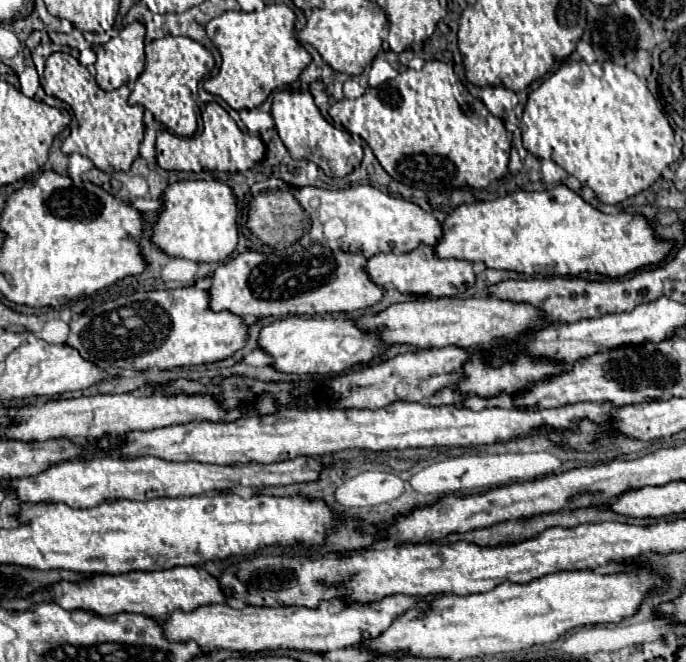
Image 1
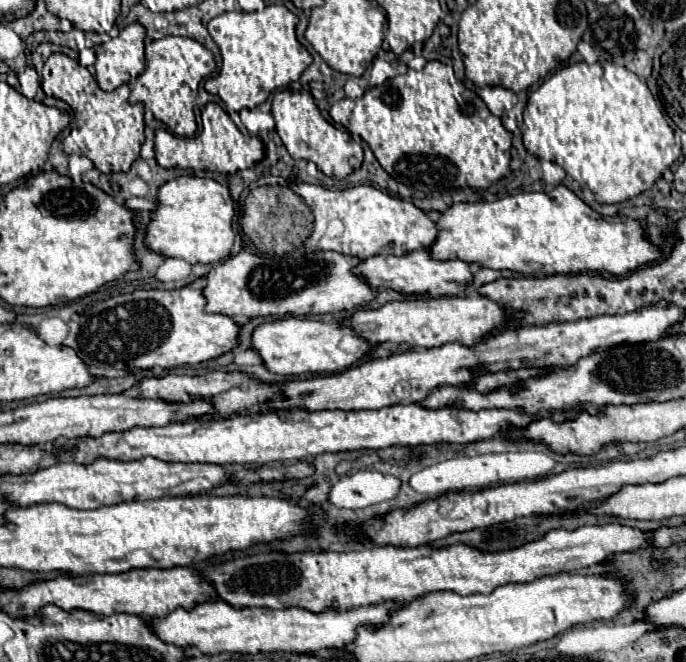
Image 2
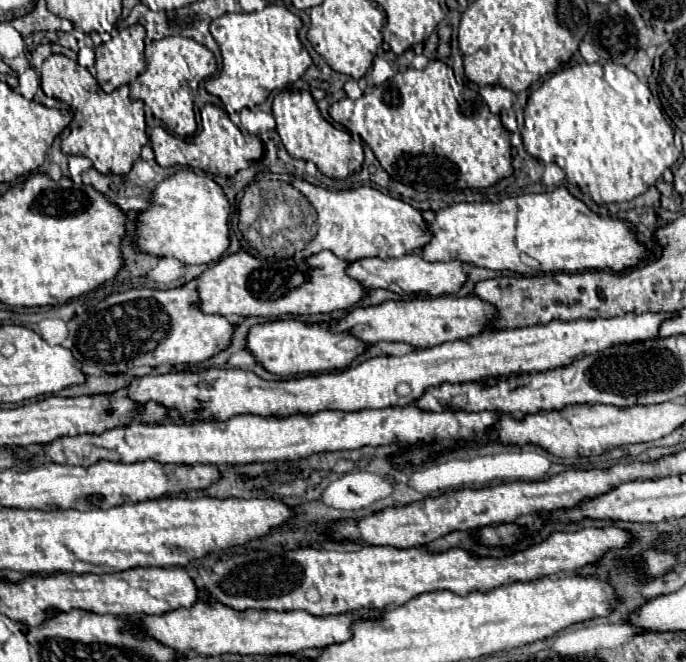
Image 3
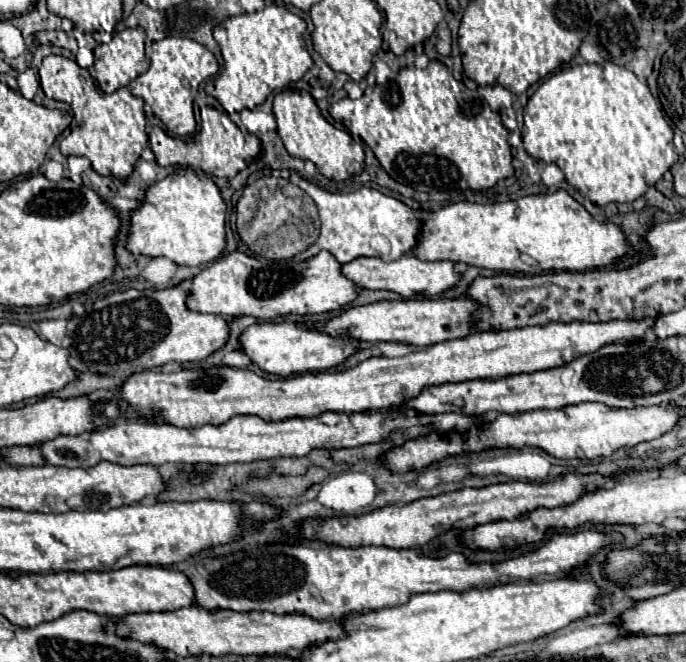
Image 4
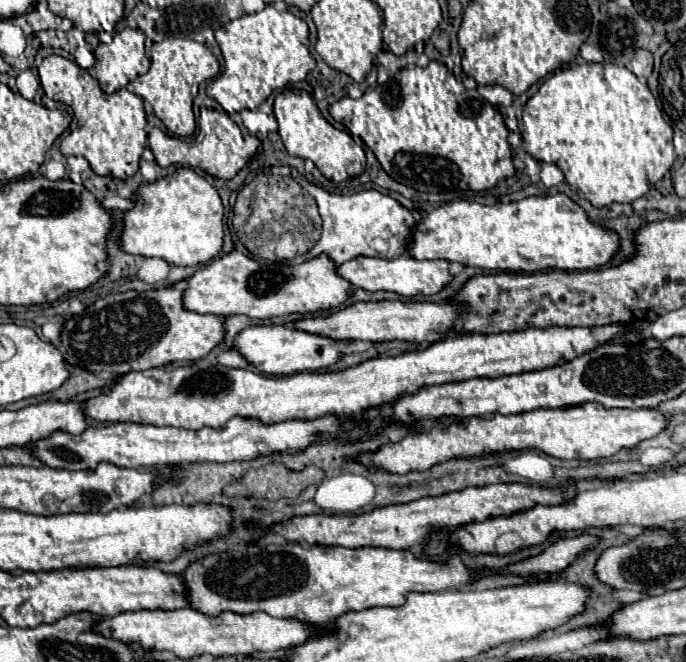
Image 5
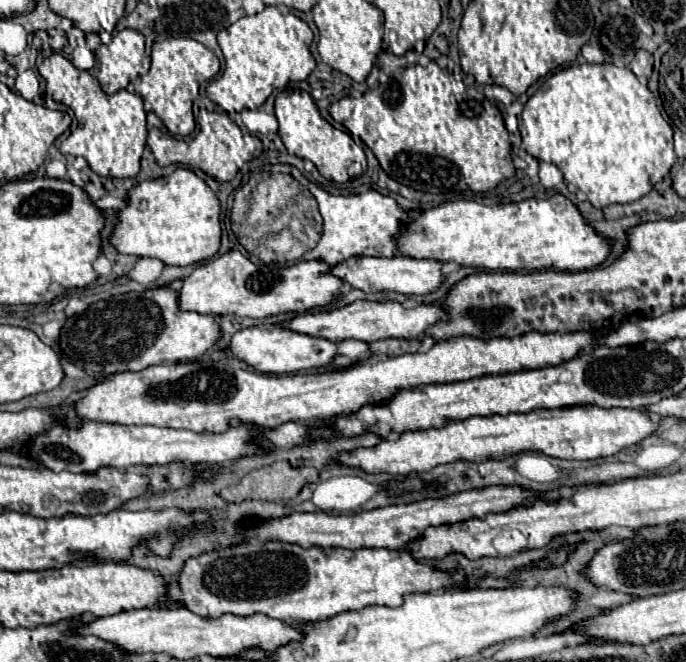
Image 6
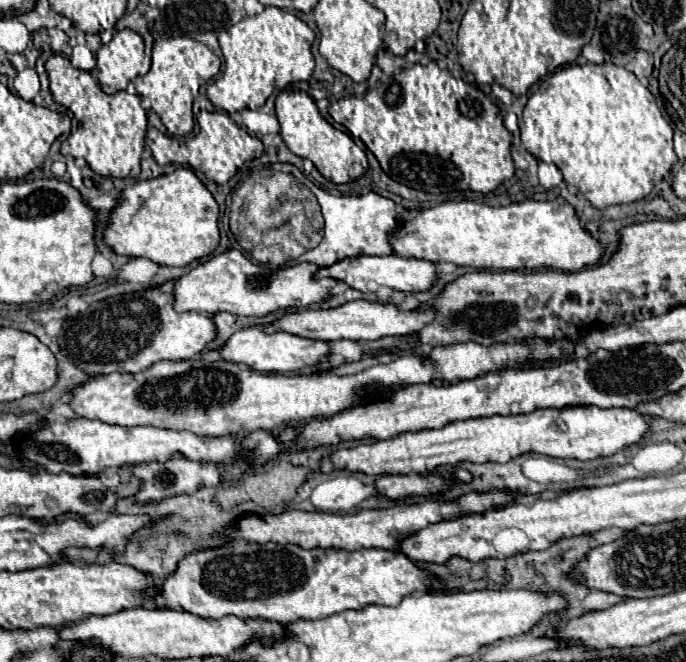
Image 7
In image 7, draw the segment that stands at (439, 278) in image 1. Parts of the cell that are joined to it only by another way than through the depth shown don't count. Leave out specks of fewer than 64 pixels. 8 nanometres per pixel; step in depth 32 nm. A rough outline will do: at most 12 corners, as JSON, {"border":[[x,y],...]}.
{"border":[[356,256],[314,274],[360,292],[428,290],[428,260]]}

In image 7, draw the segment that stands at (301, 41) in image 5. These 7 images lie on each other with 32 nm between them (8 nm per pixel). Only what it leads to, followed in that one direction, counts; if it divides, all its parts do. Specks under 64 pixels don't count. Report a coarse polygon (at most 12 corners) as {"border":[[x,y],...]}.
{"border":[[282,8],[220,34],[208,100],[256,110],[314,72],[316,34]]}

